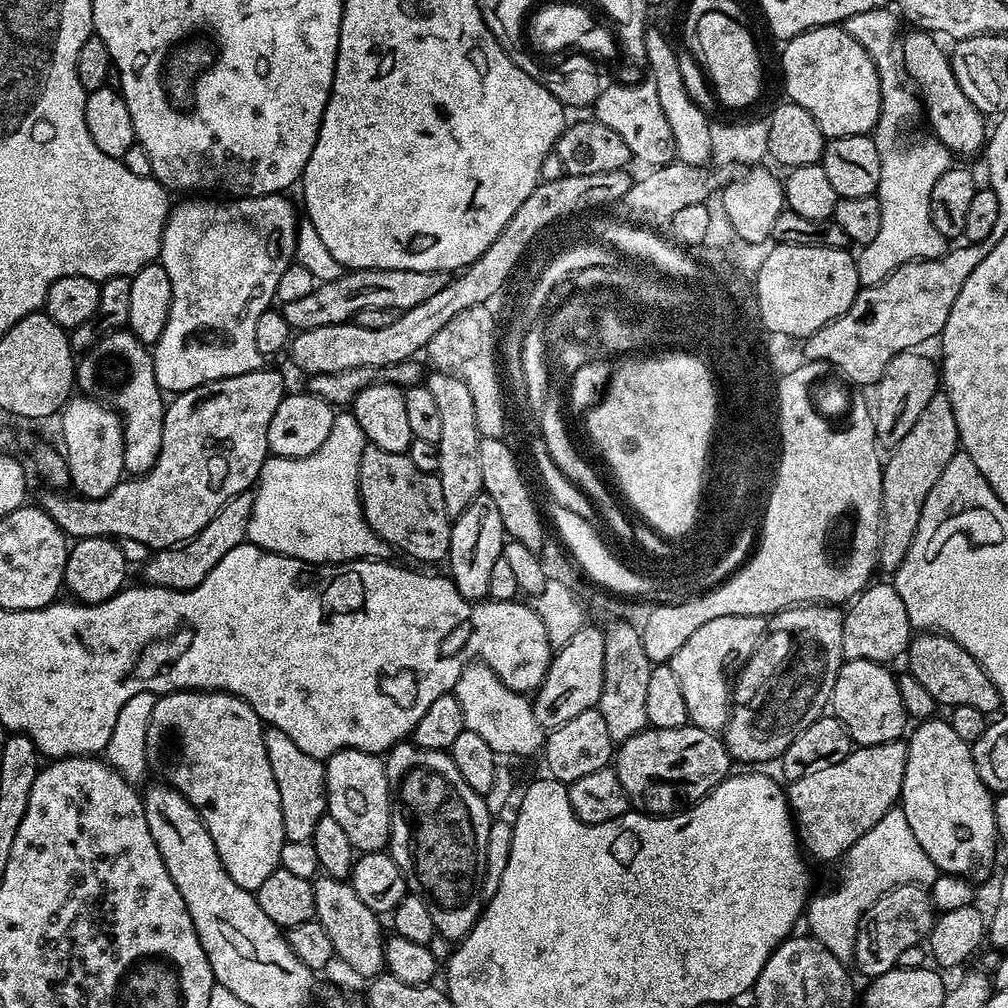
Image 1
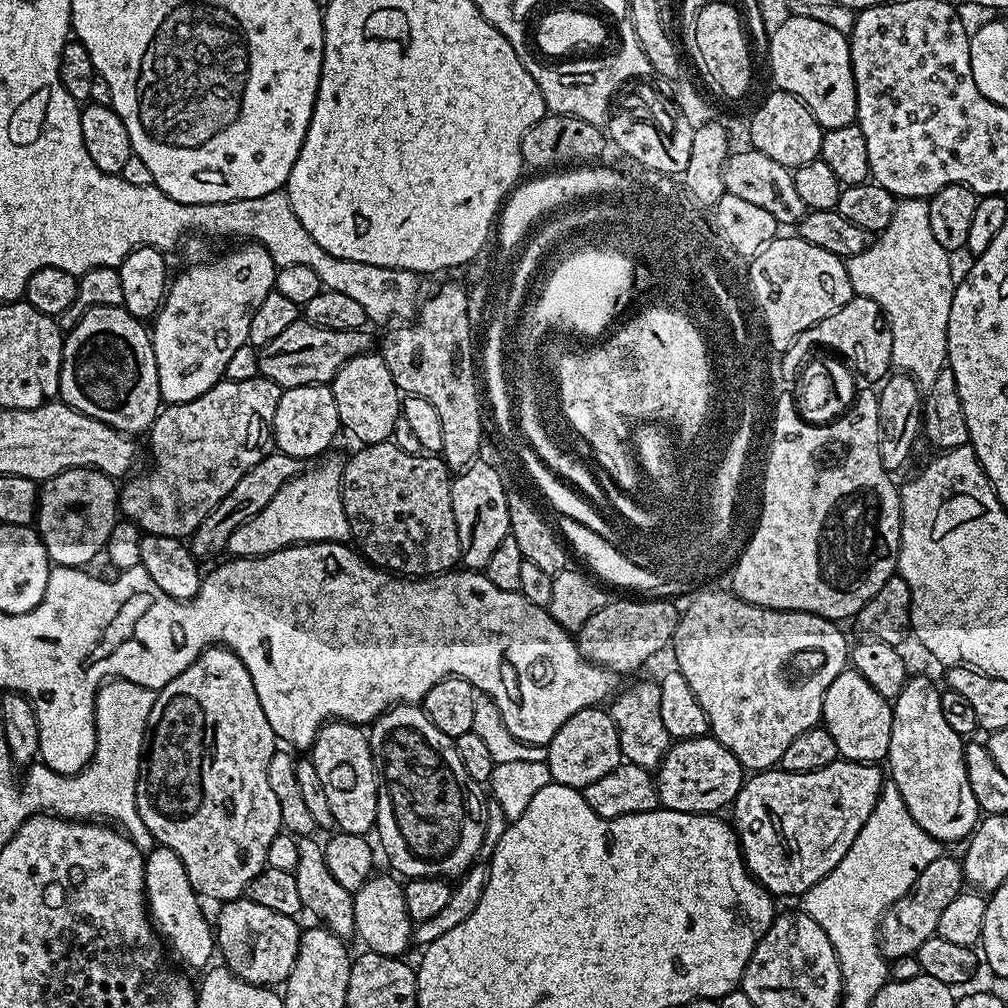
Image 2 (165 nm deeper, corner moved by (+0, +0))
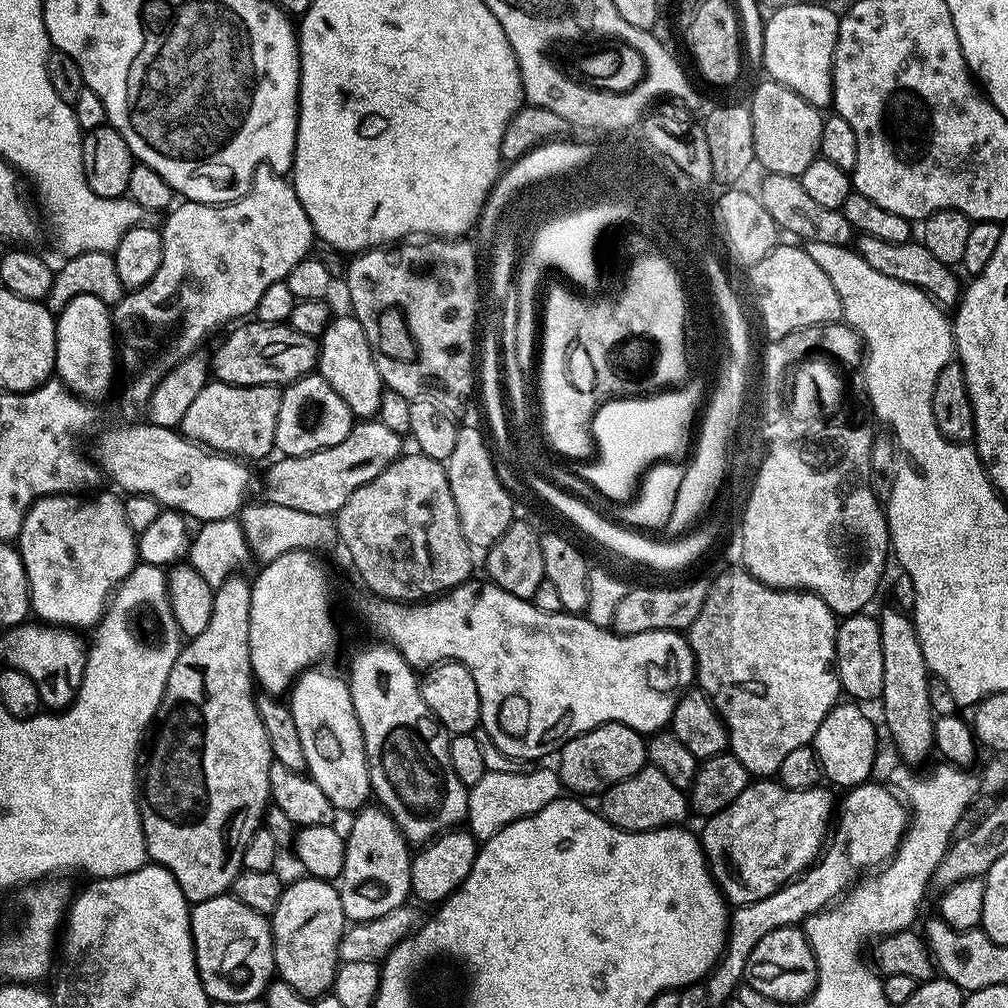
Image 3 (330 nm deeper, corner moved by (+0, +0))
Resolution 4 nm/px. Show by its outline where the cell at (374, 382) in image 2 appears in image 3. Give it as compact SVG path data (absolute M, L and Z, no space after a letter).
M345 314L337 318L329 319L328 328L318 337L319 343L319 363L318 374L331 386L334 394L346 402L346 406L352 411L353 417L372 418L380 411L382 394L386 391L384 380L378 374L378 366L374 366L374 354L370 342L366 338L366 330L362 330L362 322L358 322L356 317Z

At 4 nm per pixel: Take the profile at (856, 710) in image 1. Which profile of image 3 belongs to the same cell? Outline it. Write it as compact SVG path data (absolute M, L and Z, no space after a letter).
M837 702L826 718L822 718L822 726L818 726L811 743L811 747L816 750L823 779L829 780L829 785L837 784L840 790L869 783L871 776L868 775L876 764L876 728L871 718L860 708L863 707L856 702Z

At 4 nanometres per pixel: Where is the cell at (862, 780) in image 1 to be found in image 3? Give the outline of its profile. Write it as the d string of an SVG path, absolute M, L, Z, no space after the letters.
M760 778L749 783L723 812L707 817L702 831L704 856L729 905L758 902L774 894L819 857L834 820L834 800L832 804L827 790L824 786L790 790L775 779Z

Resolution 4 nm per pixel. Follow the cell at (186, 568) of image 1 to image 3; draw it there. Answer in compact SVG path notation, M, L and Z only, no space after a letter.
M378 418L361 419L353 423L350 434L346 434L338 446L305 456L281 455L280 460L273 459L264 476L263 499L269 504L290 506L290 510L302 510L306 514L332 516L346 506L346 498L350 498L358 486L366 486L366 482L378 478L390 462L402 455L400 440L401 433L382 426Z

